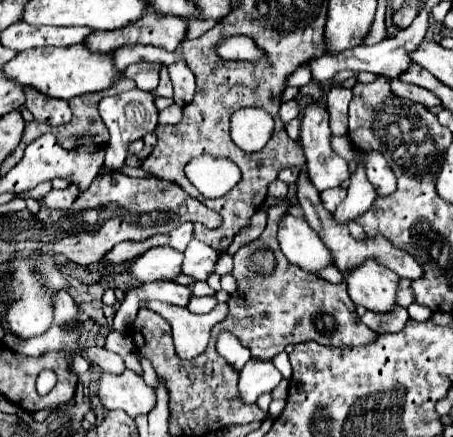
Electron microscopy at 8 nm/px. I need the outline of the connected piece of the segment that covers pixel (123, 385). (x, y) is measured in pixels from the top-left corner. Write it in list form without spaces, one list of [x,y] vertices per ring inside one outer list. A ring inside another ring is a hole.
[[[126,369],[122,375],[104,373],[100,379],[98,397],[106,409],[122,409],[132,419],[138,415],[148,415],[156,405],[154,389],[130,369]]]

